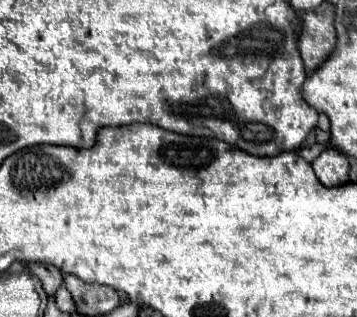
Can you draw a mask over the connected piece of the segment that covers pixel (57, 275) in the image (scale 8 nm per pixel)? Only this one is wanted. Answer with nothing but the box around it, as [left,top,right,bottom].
[28,264,62,296]

